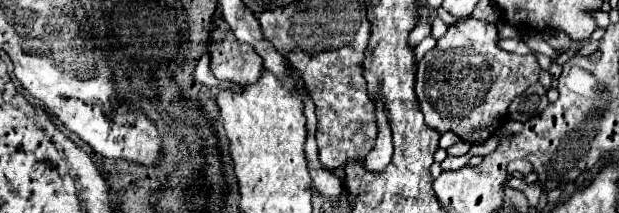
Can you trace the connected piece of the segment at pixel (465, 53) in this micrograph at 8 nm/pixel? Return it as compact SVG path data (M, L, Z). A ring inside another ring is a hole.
M465 17L459 25L451 25L447 33L439 39L437 47L431 49L417 65L417 85L415 93L419 107L425 115L425 123L439 133L453 131L467 143L483 143L497 133L497 129L507 119L509 103L521 95L531 83L539 79L541 67L535 55L515 55L497 47L497 27L487 21L477 21Z

